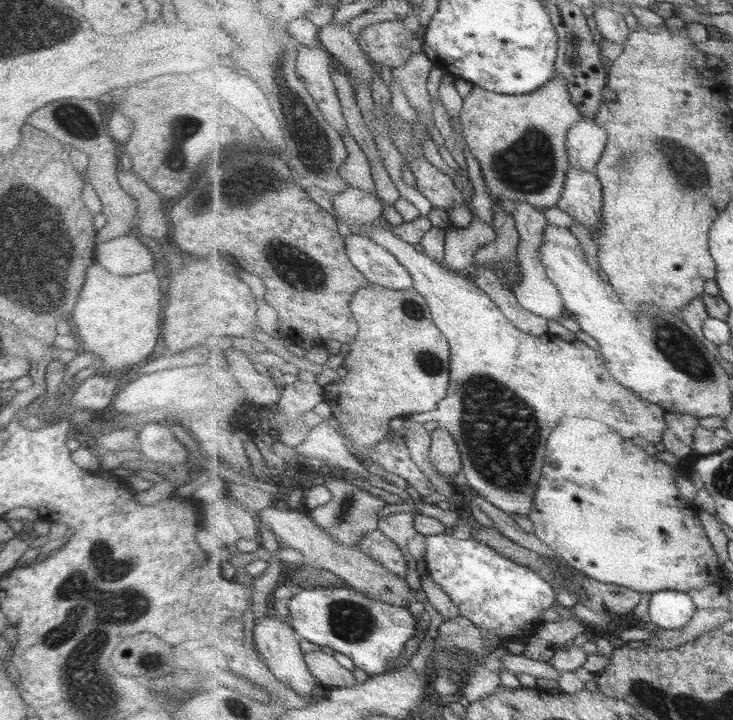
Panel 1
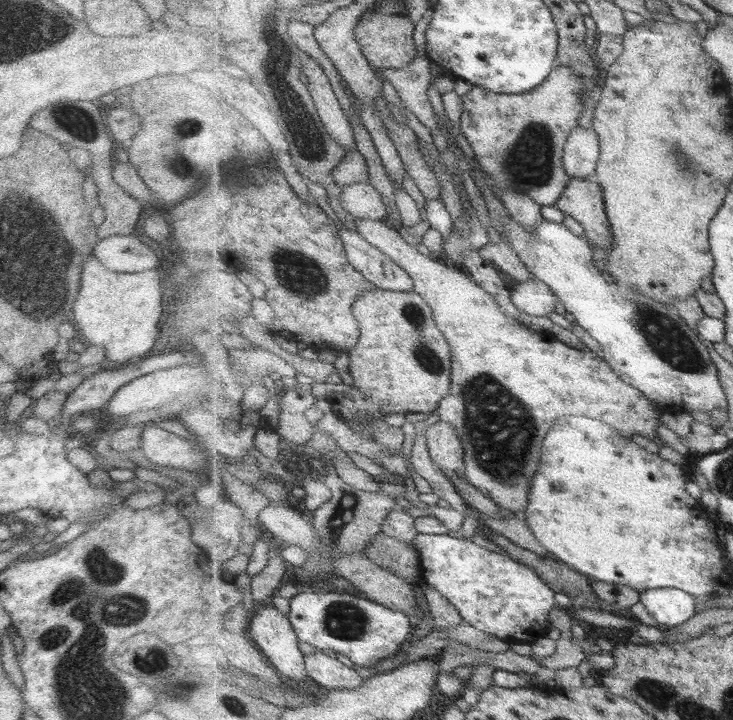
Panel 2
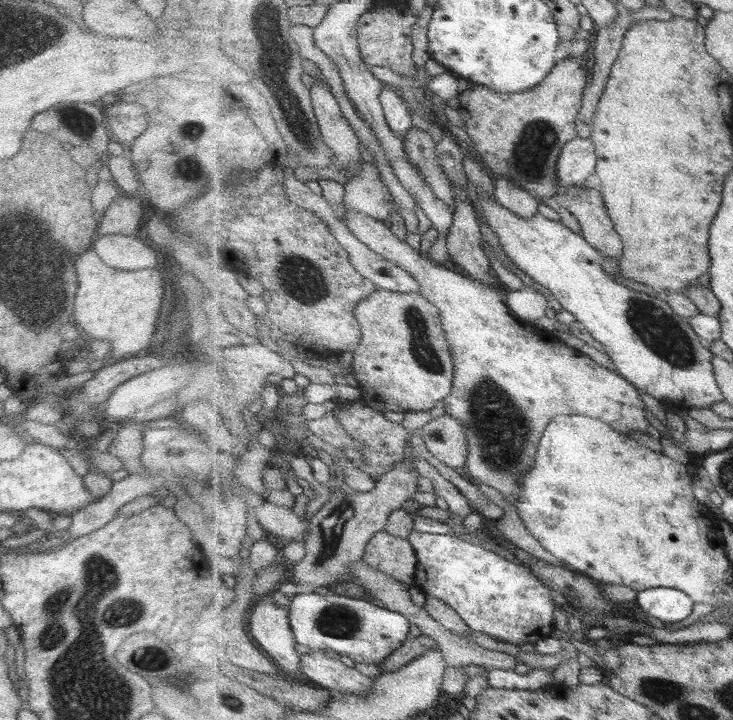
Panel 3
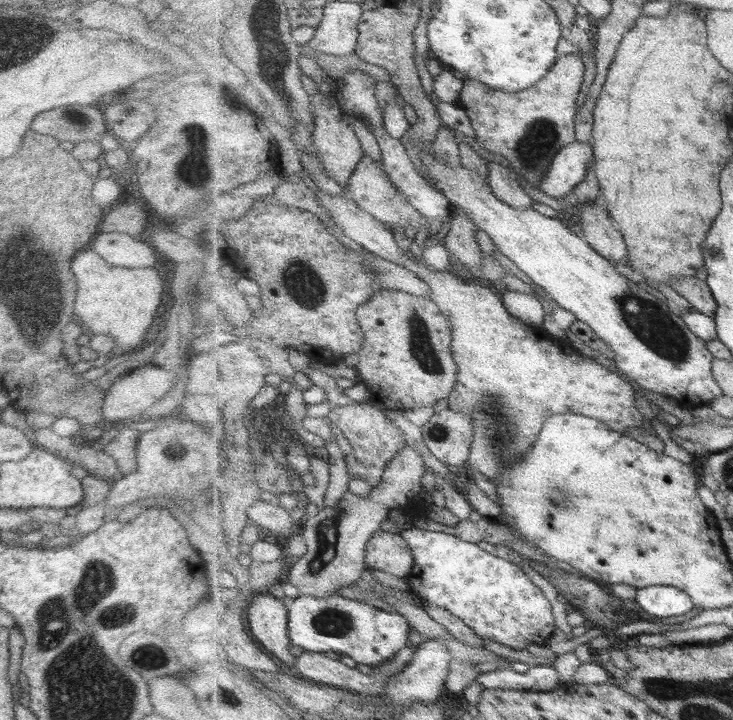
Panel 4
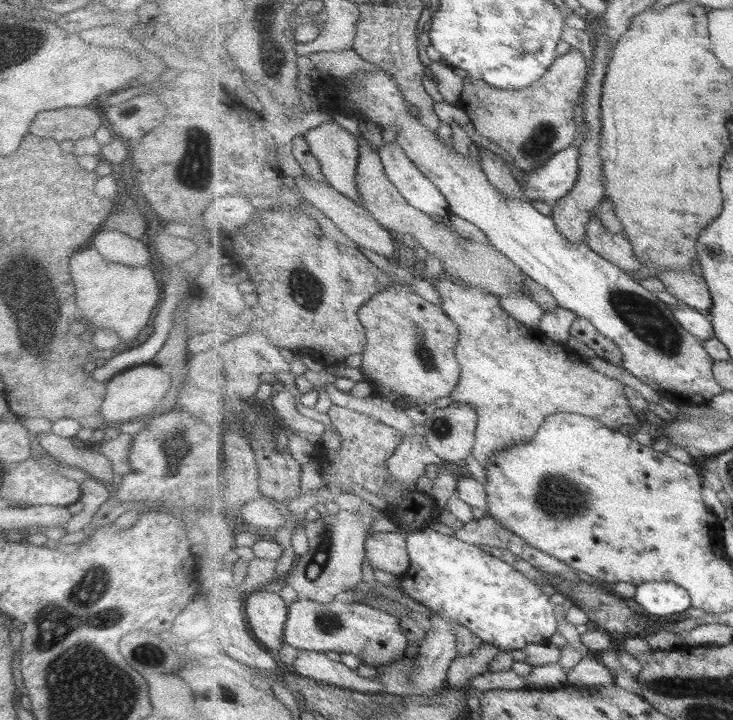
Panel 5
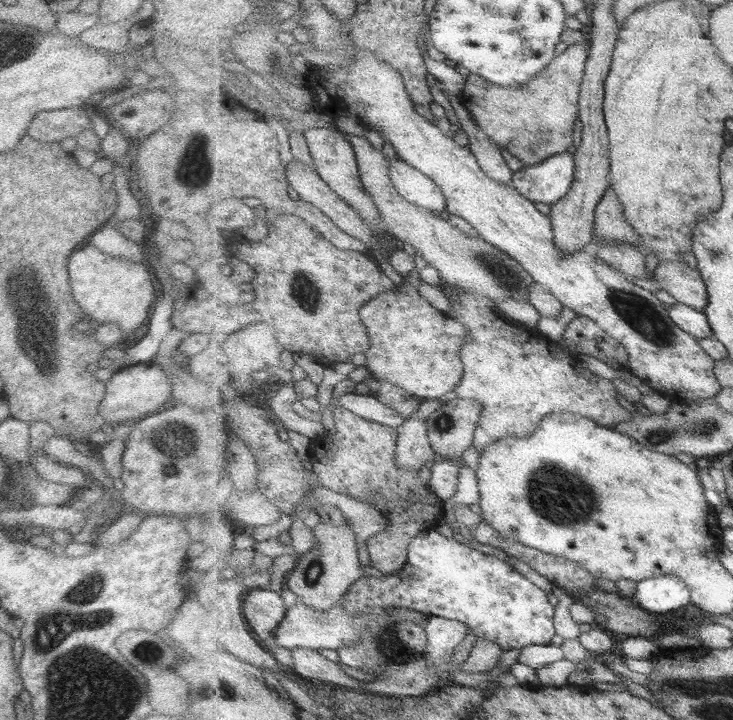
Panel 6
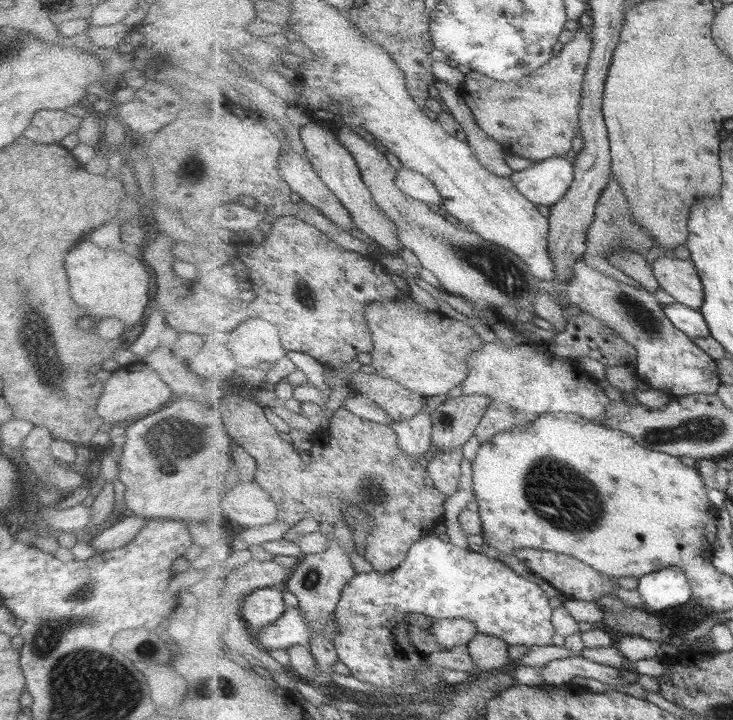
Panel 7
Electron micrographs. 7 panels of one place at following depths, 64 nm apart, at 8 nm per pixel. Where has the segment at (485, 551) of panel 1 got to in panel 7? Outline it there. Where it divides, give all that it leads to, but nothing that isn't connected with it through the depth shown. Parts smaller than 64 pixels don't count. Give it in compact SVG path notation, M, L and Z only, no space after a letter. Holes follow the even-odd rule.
M432 532L423 541L415 543L410 548L408 557L397 568L384 573L379 571L357 573L345 585L335 612L338 635L334 638L334 645L338 650L338 658L350 669L357 680L372 684L376 688L383 688L383 691L363 694L379 699L382 704L411 702L411 693L386 694L385 688L396 692L404 684L414 684L418 680L416 676L428 668L426 657L431 665L430 656L415 649L409 640L407 614L411 612L429 615L438 620L467 619L477 625L479 633L505 639L505 642L511 646L515 644L526 647L553 645L556 635L556 628L552 622L554 609L549 604L549 596L536 583L533 583L532 579L521 577L490 554L457 548L449 542L443 542Z

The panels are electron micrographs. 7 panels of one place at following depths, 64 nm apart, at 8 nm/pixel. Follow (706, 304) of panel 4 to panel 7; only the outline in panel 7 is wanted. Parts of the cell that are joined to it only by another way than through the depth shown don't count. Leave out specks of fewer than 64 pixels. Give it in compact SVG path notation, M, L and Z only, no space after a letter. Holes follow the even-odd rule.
M665 255L652 264L654 276L660 288L676 299L676 303L683 304L696 312L700 312L706 302L705 286L701 276L691 259L679 260Z

